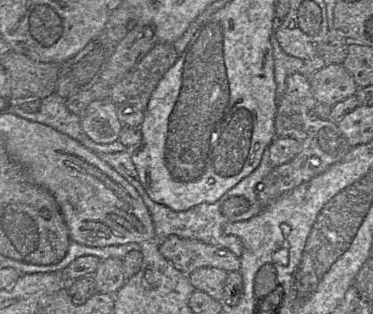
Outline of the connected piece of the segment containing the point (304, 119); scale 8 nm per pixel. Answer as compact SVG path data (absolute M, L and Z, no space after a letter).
M301 73L289 75L286 79L286 89L278 102L275 117L275 133L277 137L295 139L301 146L300 152L290 161L274 167L256 187L258 201L262 209L271 205L275 200L325 172L333 164L341 161L352 148L337 126L337 122L320 119L313 115L317 104L314 99L309 77Z

